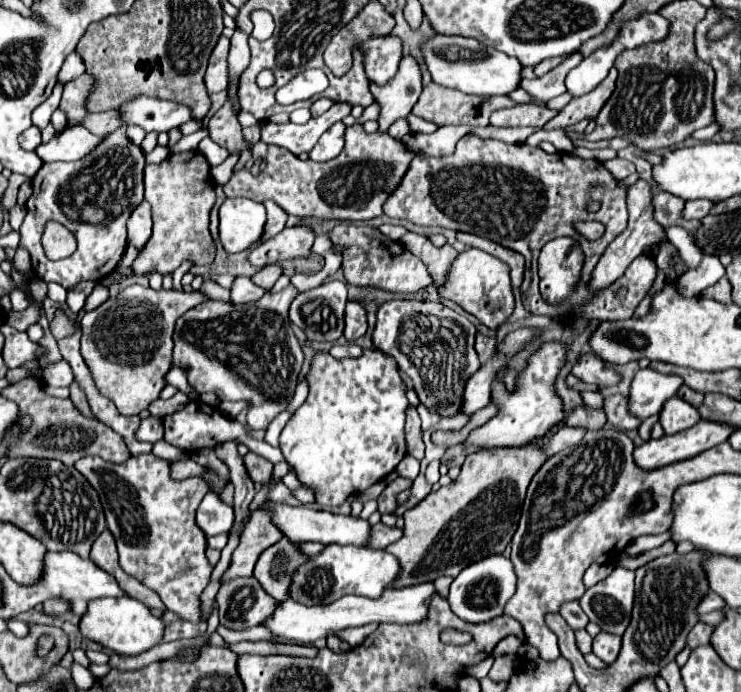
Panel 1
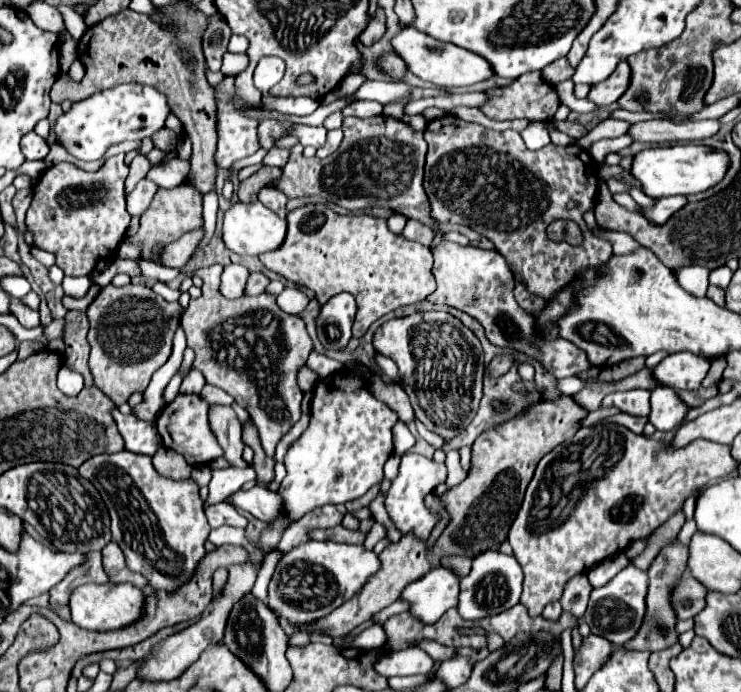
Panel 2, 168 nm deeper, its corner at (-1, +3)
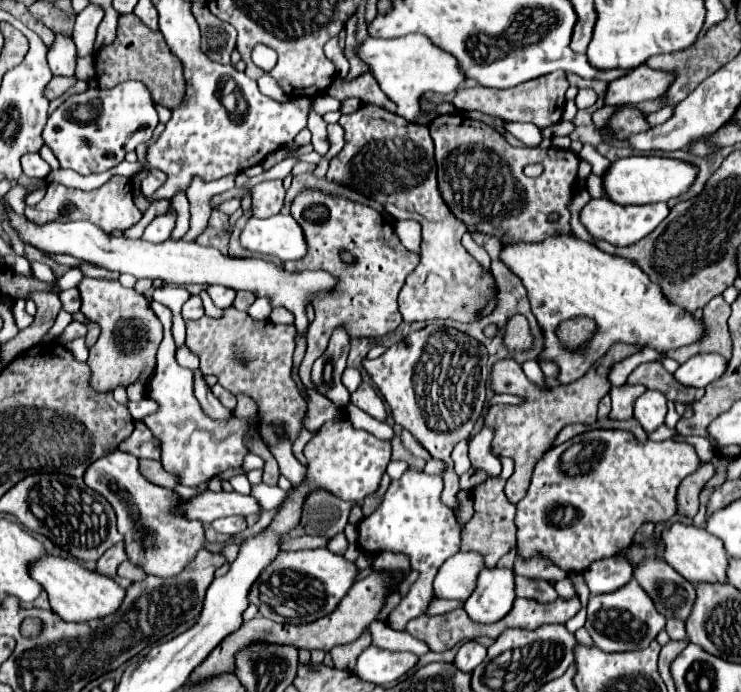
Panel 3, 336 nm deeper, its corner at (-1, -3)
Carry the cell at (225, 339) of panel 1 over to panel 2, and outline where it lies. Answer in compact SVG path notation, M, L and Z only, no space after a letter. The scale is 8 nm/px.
M220 264L200 268L194 276L204 280L202 296L190 300L180 320L186 342L196 354L194 368L204 374L206 384L226 390L236 404L246 408L258 428L264 452L272 458L280 436L300 418L298 370L312 352L312 340L302 318L286 314L274 294L264 292L242 300L224 298L220 294Z

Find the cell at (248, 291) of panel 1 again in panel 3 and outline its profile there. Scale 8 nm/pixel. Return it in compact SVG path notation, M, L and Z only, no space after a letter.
M208 286L206 292L212 298L214 306L218 306L218 308L228 308L236 296L236 292L226 288L226 286Z

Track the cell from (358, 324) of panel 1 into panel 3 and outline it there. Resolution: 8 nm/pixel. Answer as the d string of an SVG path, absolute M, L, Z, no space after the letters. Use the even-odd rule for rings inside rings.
M304 188L292 200L290 214L306 234L308 254L302 260L284 262L286 270L328 270L342 282L342 294L330 294L330 298L318 298L318 302L314 302L316 320L308 328L308 350L300 364L302 384L314 388L310 382L312 364L324 354L328 338L338 326L342 326L350 338L378 338L398 328L402 322L398 294L406 274L418 266L418 254L402 246L394 226L388 220L384 222L380 212L342 196ZM340 250L350 250L356 256L356 262L346 266L340 260Z

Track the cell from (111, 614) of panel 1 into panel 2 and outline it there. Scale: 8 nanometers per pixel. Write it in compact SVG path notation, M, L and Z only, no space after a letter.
M84 584L82 588L74 590L70 596L70 610L72 622L84 630L92 632L110 632L120 630L130 624L136 624L144 616L146 594L132 584Z

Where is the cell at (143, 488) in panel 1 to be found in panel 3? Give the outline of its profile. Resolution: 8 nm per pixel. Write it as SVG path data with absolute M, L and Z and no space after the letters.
M114 450L104 458L98 458L88 466L84 474L84 482L102 494L114 508L118 516L118 530L124 534L124 546L130 562L144 568L146 574L154 574L160 578L170 578L184 570L186 562L194 558L194 554L204 546L204 528L200 522L186 522L186 518L170 518L166 516L166 506L178 498L172 490L152 486L152 482L144 480L138 472L138 458L128 452Z

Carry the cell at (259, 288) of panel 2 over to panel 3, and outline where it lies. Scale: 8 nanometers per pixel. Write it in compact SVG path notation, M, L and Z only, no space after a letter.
M238 292L236 298L234 298L234 302L232 302L232 306L236 310L246 310L252 302L254 302L254 294L250 294L250 292Z

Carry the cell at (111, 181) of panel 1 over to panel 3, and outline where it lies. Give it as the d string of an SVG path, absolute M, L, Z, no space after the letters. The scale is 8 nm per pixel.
M116 176L110 182L106 182L104 186L84 192L84 190L76 190L76 188L68 188L62 184L48 184L48 192L44 196L44 200L40 200L36 206L26 206L26 218L30 218L32 222L70 222L70 220L90 220L98 226L102 226L102 230L114 232L114 230L128 230L132 228L140 218L142 212L134 206L134 198L132 198L132 184L128 178Z

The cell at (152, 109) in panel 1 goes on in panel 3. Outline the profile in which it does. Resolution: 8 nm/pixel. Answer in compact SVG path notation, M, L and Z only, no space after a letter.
M130 80L114 88L88 88L86 92L68 96L48 116L42 138L62 168L90 176L118 166L128 152L152 138L156 126L158 114L150 92L142 86L142 82Z

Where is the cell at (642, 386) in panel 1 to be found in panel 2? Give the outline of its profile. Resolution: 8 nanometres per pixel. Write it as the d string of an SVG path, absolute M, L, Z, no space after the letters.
M680 352L666 356L656 368L652 368L652 378L658 386L668 386L674 390L696 390L708 372L708 366L708 360L690 356L690 352Z

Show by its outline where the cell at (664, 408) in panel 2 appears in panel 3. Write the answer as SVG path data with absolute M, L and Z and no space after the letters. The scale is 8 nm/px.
M646 390L642 396L634 402L634 418L642 424L646 432L656 430L660 424L664 424L666 416L666 396L658 390Z

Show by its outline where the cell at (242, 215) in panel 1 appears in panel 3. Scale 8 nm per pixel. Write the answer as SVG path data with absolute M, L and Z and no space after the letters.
M276 214L264 220L250 218L242 230L240 242L250 252L274 256L282 262L298 260L306 254L306 238L290 214Z

